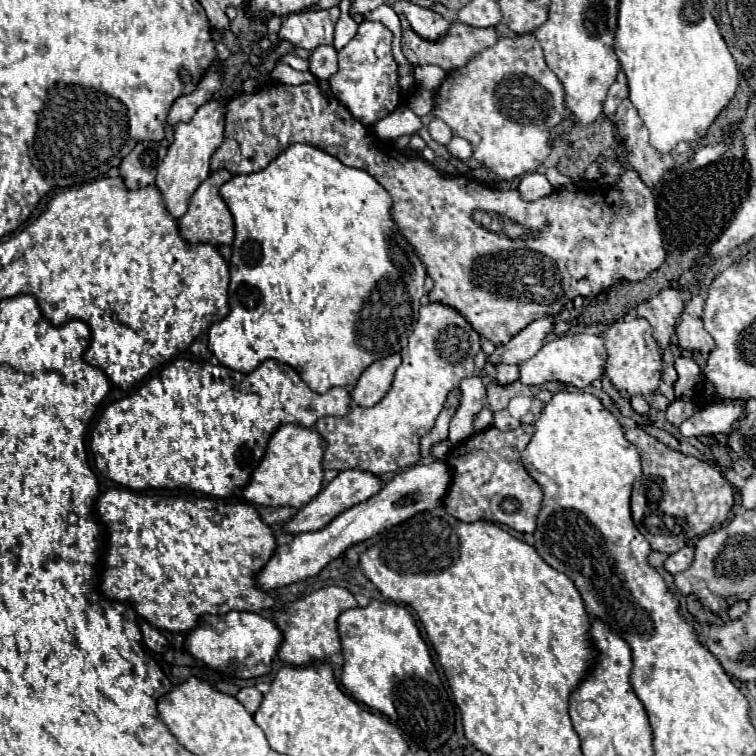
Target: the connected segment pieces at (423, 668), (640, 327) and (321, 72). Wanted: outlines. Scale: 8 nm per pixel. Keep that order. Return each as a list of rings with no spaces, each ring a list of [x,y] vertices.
[[[371,601],[367,607],[349,609],[339,615],[339,635],[345,657],[341,683],[351,697],[387,715],[417,747],[441,749],[453,735],[455,707],[437,679],[429,647],[409,609],[389,601]]]
[[[633,319],[629,323],[625,321],[615,321],[605,327],[601,333],[605,339],[605,349],[607,349],[607,363],[605,363],[605,373],[609,375],[613,387],[617,391],[627,391],[629,395],[641,395],[647,399],[647,403],[659,411],[665,411],[669,407],[669,401],[657,391],[659,381],[661,381],[661,353],[657,349],[657,343],[653,339],[653,329],[647,319]]]
[[[333,45],[315,47],[307,61],[309,61],[309,71],[321,81],[327,81],[337,71],[337,51]]]

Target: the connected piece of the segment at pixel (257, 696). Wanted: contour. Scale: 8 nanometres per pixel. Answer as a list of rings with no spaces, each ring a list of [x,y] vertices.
[[[243,687],[239,693],[237,693],[237,701],[249,711],[249,713],[255,713],[259,703],[261,703],[263,695],[255,689],[255,687]]]

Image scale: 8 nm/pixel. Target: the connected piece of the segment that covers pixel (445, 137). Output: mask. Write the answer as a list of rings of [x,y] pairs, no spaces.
[[[433,119],[431,121],[431,125],[429,125],[429,133],[431,133],[431,137],[437,141],[437,143],[441,143],[441,145],[447,145],[449,141],[451,141],[451,129],[441,121],[441,119]]]

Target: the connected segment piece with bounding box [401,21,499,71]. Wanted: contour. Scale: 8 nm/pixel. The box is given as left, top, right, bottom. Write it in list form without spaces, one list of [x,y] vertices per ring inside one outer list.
[[[451,23],[449,31],[445,33],[445,37],[437,39],[437,41],[429,41],[429,39],[423,39],[419,37],[413,29],[407,29],[403,33],[403,39],[401,39],[401,49],[403,49],[403,55],[405,59],[411,63],[411,65],[423,65],[423,63],[433,63],[433,65],[439,65],[441,69],[445,71],[453,71],[453,69],[459,69],[461,65],[465,65],[465,61],[469,61],[469,57],[473,57],[475,53],[479,53],[481,49],[487,49],[489,45],[493,45],[495,41],[499,39],[497,31],[493,27],[487,27],[487,29],[475,29],[471,25],[465,25],[465,23]]]

